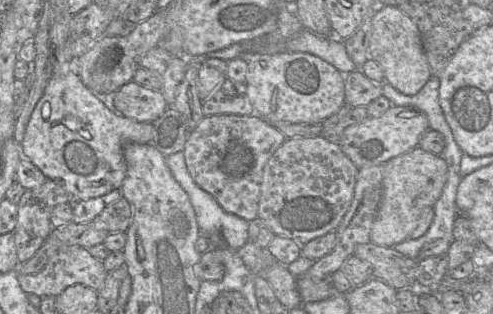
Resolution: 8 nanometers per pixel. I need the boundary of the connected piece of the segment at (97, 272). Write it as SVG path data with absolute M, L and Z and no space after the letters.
M68 246L60 249L37 274L24 275L18 273L18 281L26 294L35 294L39 297L58 296L67 287L75 284L88 286L99 292L107 276L103 262L94 258L86 248Z

